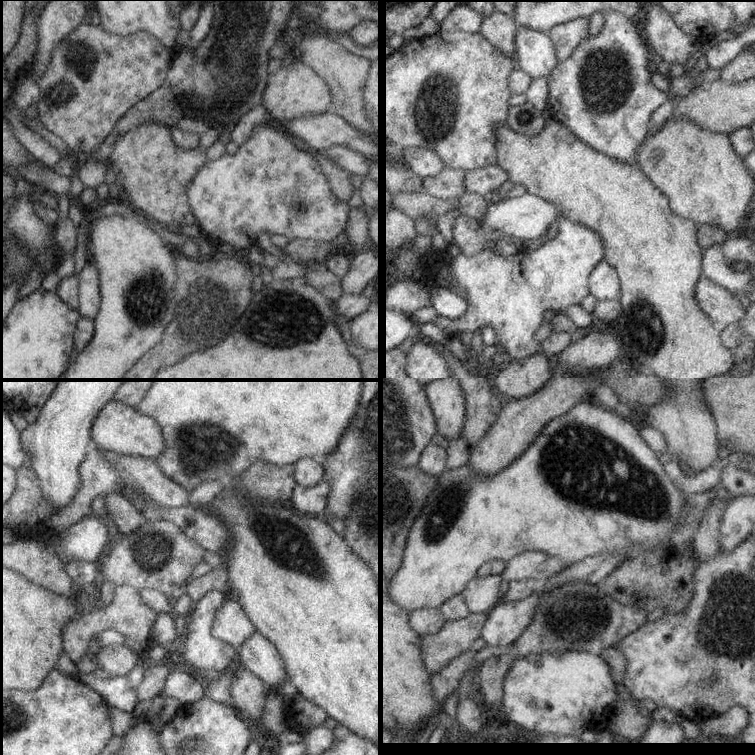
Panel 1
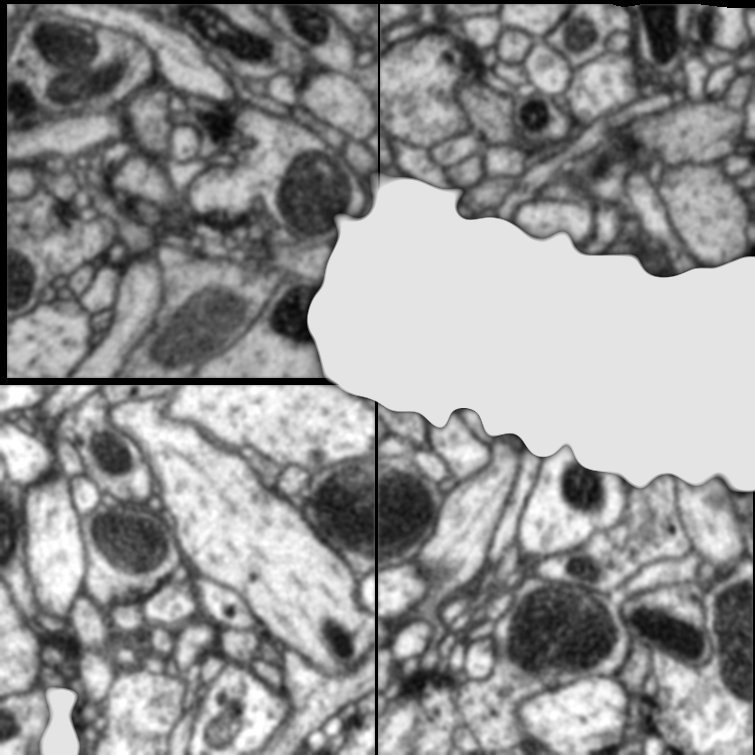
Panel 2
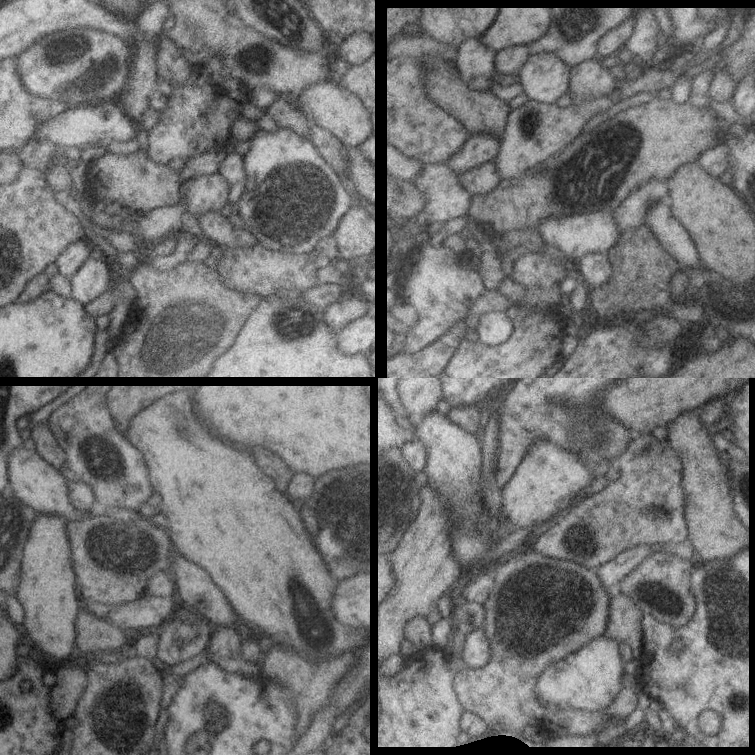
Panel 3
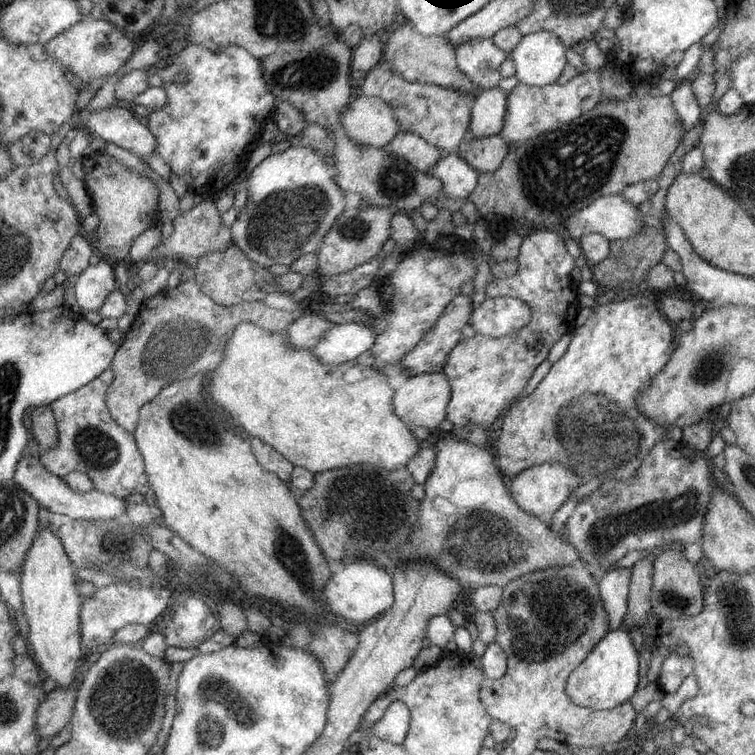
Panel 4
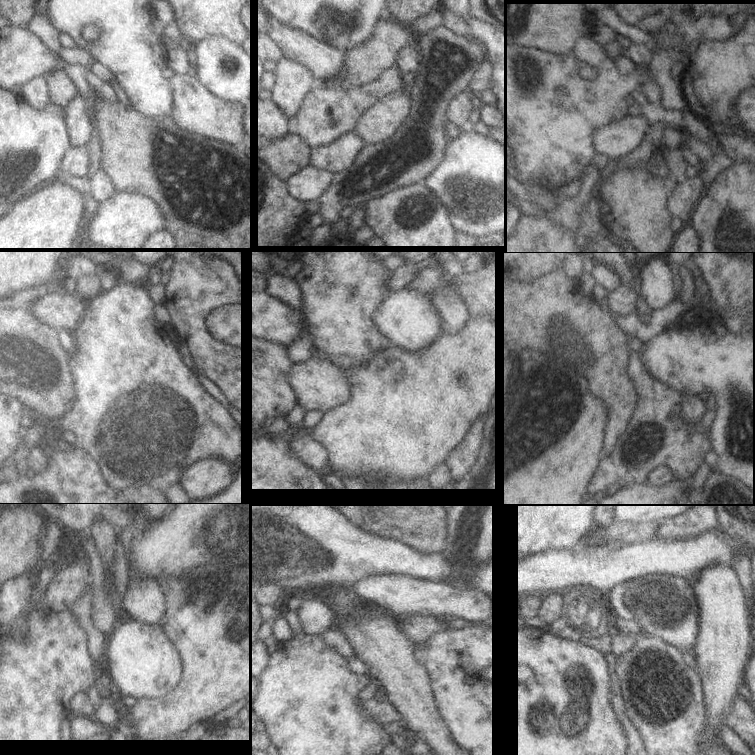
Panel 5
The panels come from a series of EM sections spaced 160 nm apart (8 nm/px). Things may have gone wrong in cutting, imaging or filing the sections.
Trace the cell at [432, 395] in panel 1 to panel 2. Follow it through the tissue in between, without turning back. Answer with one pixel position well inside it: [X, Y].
[467, 454]

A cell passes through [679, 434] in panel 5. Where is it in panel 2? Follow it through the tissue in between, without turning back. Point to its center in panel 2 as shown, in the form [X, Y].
[116, 463]

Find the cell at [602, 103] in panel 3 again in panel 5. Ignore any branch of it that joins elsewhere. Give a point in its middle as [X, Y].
[193, 107]

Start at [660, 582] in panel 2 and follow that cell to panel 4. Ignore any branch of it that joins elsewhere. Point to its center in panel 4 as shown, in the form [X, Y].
[615, 587]

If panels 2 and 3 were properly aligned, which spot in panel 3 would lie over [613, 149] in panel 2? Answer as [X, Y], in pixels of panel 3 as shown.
[612, 147]

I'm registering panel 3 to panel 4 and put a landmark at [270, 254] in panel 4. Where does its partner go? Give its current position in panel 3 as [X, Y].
[283, 239]

